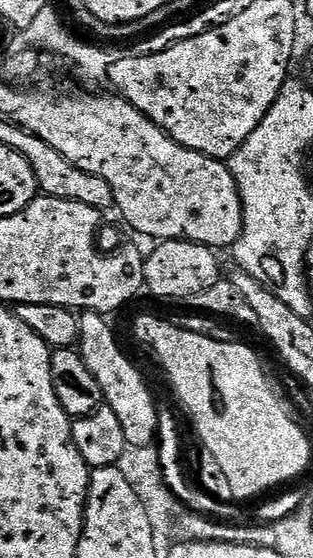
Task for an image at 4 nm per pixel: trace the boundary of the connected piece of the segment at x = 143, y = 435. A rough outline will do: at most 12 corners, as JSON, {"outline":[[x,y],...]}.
{"outline":[[100,314],[76,349],[127,447],[155,445],[160,407]]}

